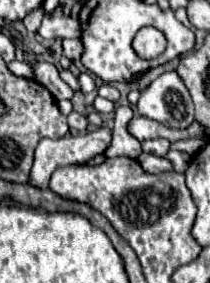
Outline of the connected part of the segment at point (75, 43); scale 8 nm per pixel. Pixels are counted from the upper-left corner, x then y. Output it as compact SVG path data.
M62 40L64 56L70 60L78 60L82 54L82 42L80 40Z

